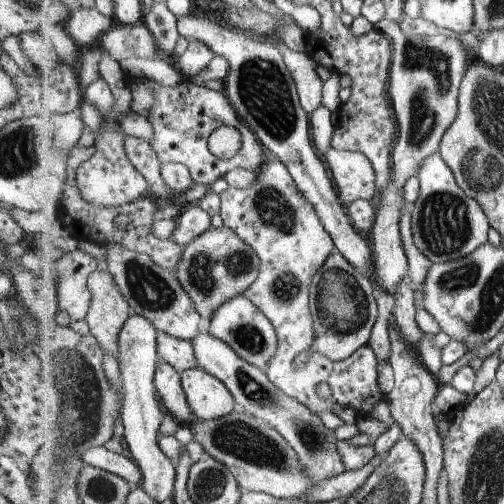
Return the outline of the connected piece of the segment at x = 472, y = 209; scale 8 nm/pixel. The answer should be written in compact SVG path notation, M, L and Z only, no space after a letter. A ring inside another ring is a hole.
M442 154L431 155L418 174L420 195L412 205L412 223L417 248L434 263L459 260L475 252L489 240L491 222L484 208L457 182L453 169Z

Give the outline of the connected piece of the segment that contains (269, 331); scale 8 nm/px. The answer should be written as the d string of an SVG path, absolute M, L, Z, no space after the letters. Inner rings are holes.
M241 293L223 303L215 311L206 328L212 335L224 340L237 354L266 372L269 360L278 351L276 328L269 317L245 294Z

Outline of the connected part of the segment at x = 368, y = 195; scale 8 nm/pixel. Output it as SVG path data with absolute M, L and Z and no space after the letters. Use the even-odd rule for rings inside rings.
M332 146L325 156L345 204L350 205L357 199L373 202L378 192L376 170L365 153L337 150Z

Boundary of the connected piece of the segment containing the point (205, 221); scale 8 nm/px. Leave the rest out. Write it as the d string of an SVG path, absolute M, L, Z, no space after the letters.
M193 204L187 209L183 209L175 220L177 228L171 240L185 247L188 247L212 227L211 215L203 210L200 204Z

